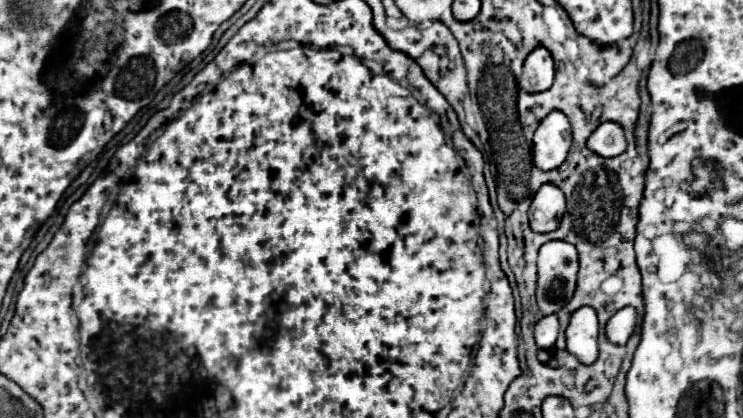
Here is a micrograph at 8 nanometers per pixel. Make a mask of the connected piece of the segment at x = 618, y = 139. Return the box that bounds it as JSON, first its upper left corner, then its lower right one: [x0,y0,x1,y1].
[586,122,628,158]

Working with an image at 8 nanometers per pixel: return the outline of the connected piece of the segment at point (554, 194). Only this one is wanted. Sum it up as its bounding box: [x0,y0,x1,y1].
[530,184,564,234]

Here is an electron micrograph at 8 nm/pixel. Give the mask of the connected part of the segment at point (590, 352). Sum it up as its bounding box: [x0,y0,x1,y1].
[566,308,598,366]

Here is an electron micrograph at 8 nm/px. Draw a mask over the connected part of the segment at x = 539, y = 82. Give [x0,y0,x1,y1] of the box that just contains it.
[520,48,554,94]

